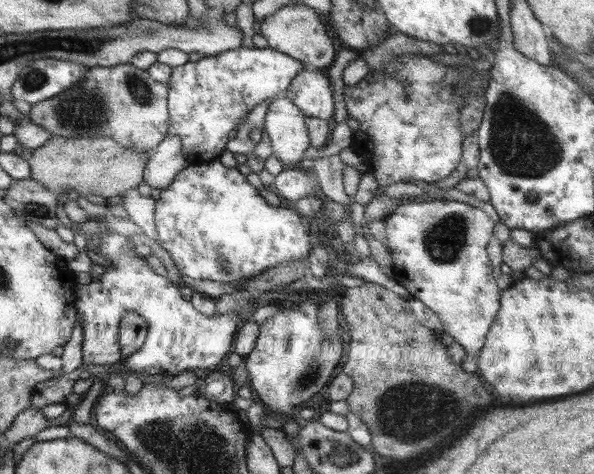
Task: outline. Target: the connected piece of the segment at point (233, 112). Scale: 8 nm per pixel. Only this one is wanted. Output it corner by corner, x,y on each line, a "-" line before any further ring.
269,47
235,48
233,50
221,52
221,54
205,56
200,60
197,60
196,62
187,61
185,64
174,68
171,73
171,78
167,83
168,88
170,89
168,92
168,111
171,113
171,131
174,132
175,136
177,136
181,140
182,154
185,160
187,160
187,163
189,165
206,164
212,163
213,160
219,159
222,152
225,151
225,148
227,147
228,137
230,137
231,134
235,133
235,127
237,127
239,122
241,122
240,118
242,119
244,118
244,116
247,116
247,114
249,114
249,112
253,110
253,107
255,107
255,105
265,100
271,101
277,96
285,94
288,90
288,87
291,86
292,80
295,79
296,76
299,75
300,72
303,71
305,68
308,68
308,66
305,66
305,64
302,61
297,60
296,57
287,56
285,53
279,52
277,49

